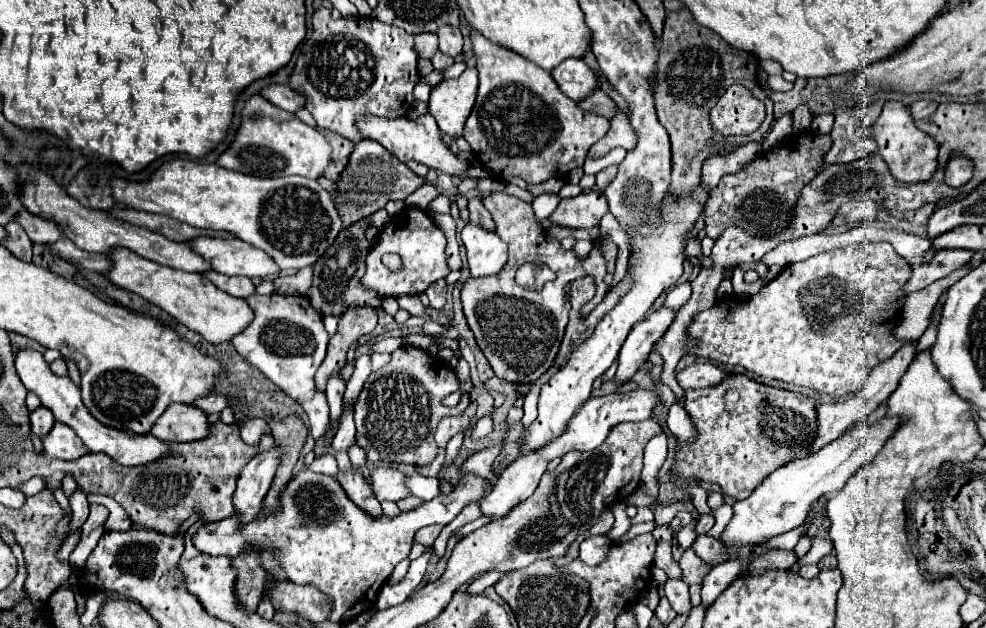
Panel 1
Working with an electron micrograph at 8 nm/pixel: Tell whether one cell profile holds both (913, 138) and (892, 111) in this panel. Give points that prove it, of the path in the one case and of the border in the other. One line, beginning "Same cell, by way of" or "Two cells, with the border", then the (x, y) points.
Same cell, by way of (908, 138)

